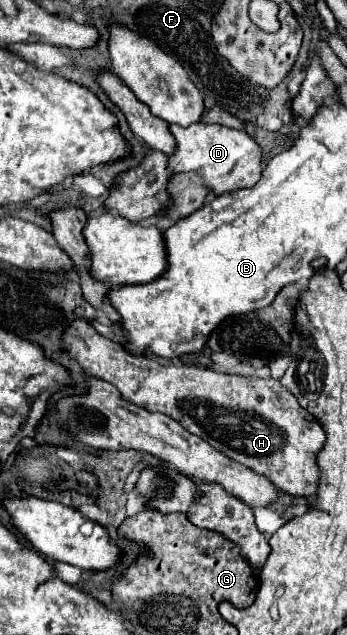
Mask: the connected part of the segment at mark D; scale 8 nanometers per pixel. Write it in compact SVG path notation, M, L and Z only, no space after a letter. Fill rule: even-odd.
M194 123L190 127L168 125L168 129L176 139L176 149L172 155L168 155L168 167L174 173L194 171L204 179L204 185L214 195L234 193L238 189L252 187L260 179L262 151L260 145L246 131L208 123Z

